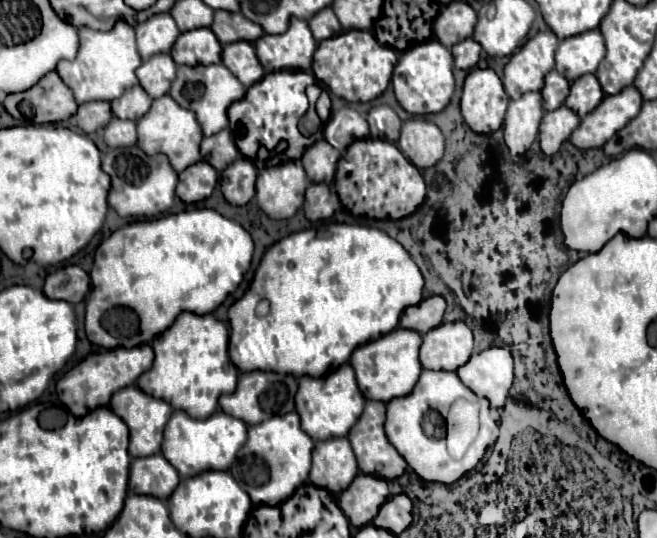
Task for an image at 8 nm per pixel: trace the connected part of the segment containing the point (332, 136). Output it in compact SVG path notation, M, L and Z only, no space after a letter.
M348 106L332 114L324 128L324 138L340 152L344 152L354 140L362 140L366 136L368 136L366 120Z

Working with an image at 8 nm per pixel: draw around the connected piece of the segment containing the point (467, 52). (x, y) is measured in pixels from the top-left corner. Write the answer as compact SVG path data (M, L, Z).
M466 38L462 42L458 42L452 48L452 56L454 56L454 66L460 70L470 70L472 66L476 66L478 58L480 58L480 44L472 38Z

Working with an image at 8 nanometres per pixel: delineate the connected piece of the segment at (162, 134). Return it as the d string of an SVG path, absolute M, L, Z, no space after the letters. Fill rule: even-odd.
M170 94L152 100L150 112L146 112L142 120L138 120L138 148L142 148L148 156L154 156L158 152L166 154L176 172L182 172L184 168L200 160L200 152L198 152L200 140L202 140L202 130L200 124L196 122L194 112L186 108L178 108L178 104L170 100Z

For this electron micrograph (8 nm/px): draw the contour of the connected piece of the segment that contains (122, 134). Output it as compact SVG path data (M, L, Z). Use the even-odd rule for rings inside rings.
M112 118L104 128L104 142L112 148L124 148L136 144L136 124L132 120Z

